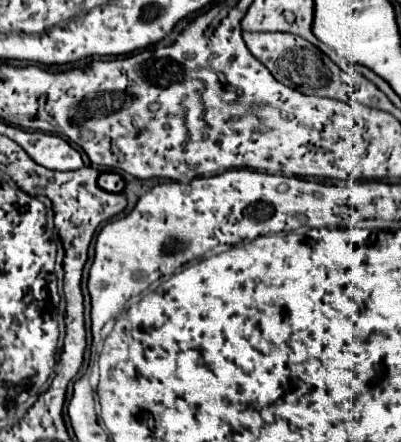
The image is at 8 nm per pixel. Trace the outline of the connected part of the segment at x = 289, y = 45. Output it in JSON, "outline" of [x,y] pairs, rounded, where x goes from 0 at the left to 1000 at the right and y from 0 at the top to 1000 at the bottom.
{"outline":[[[603,75],[623,120],[683,170],[688,183],[758,210],[788,219],[823,219],[848,229],[888,224],[888,197],[873,188],[873,174],[828,143],[793,106],[768,97],[763,88],[728,75]]]}

